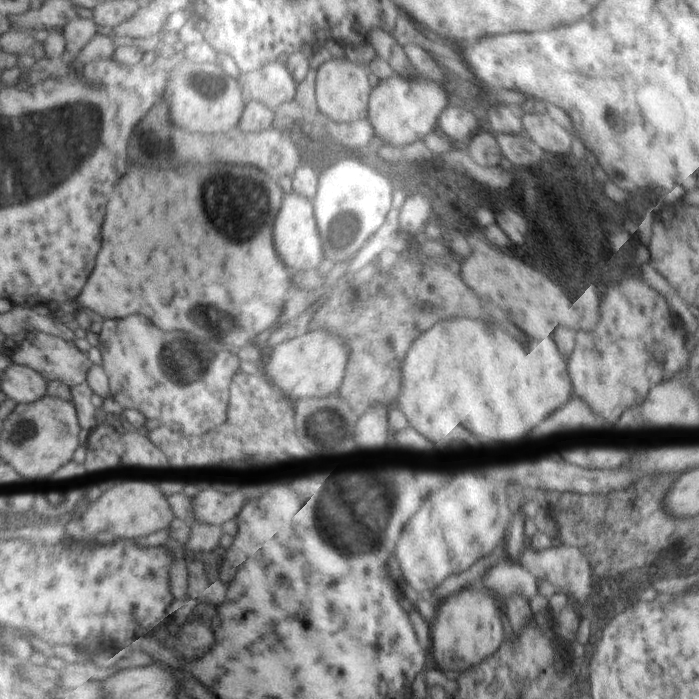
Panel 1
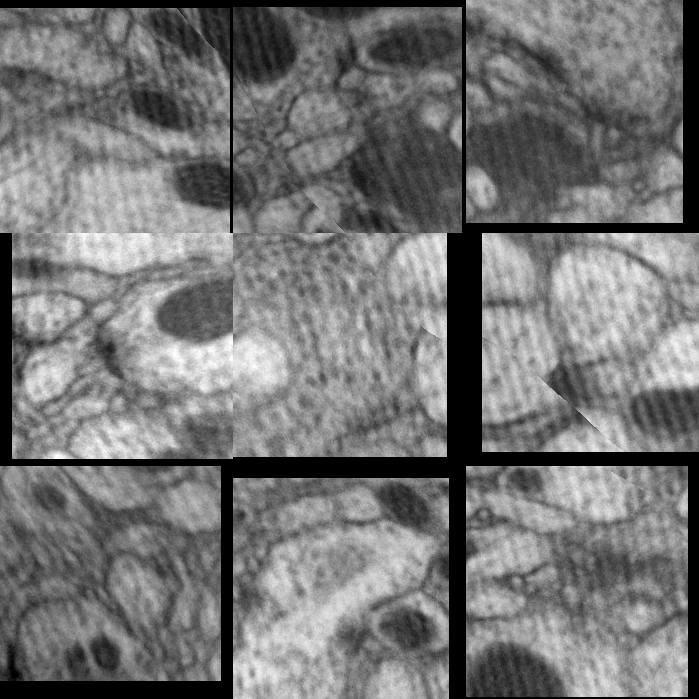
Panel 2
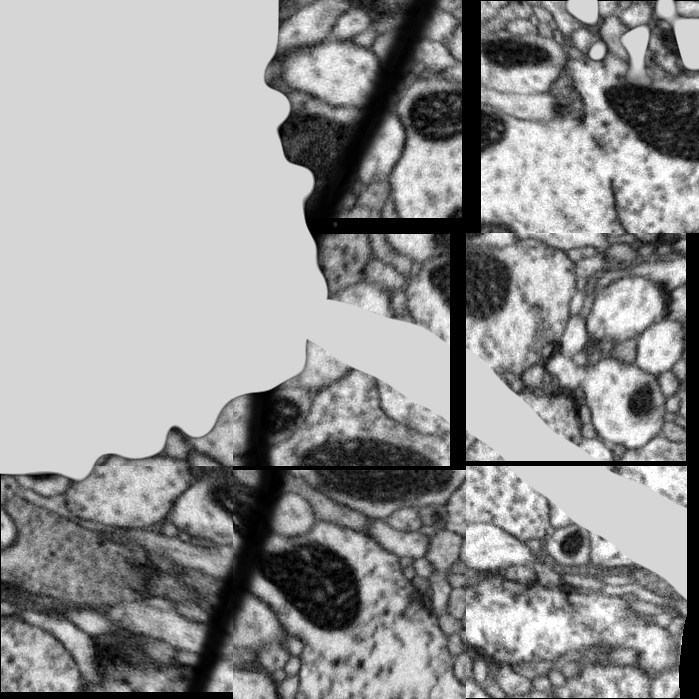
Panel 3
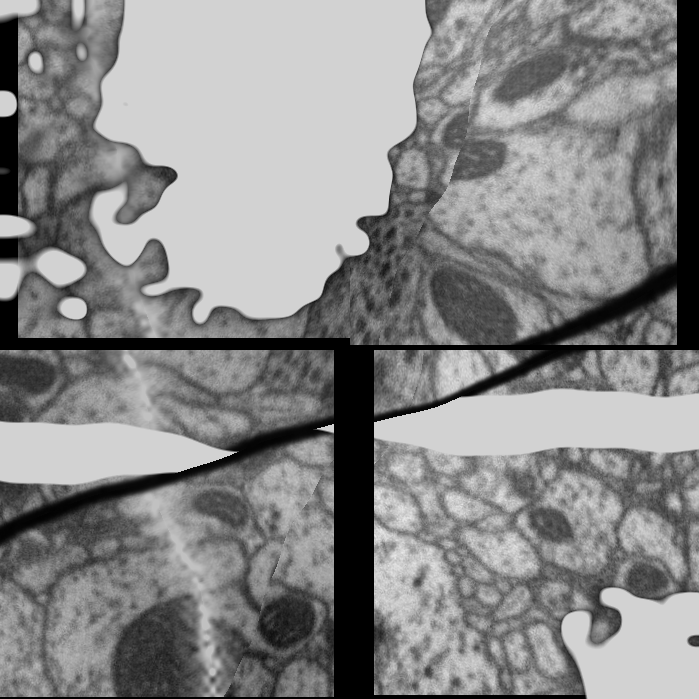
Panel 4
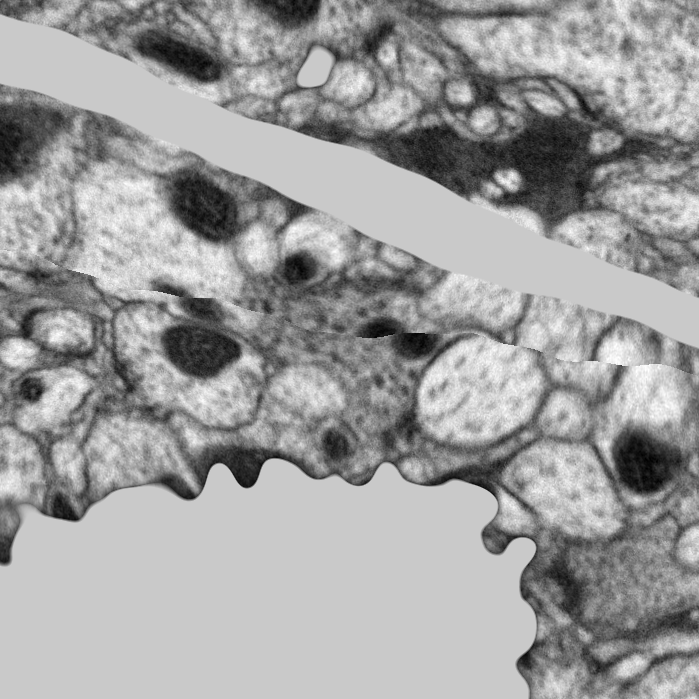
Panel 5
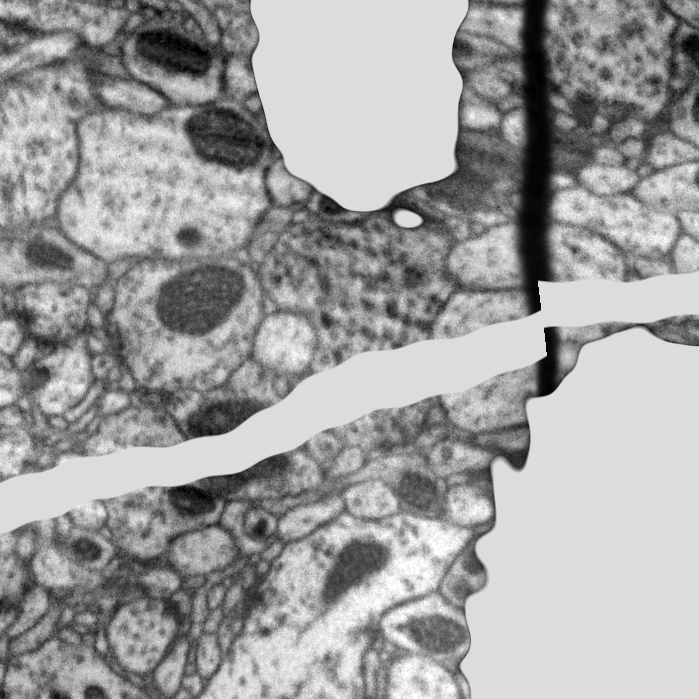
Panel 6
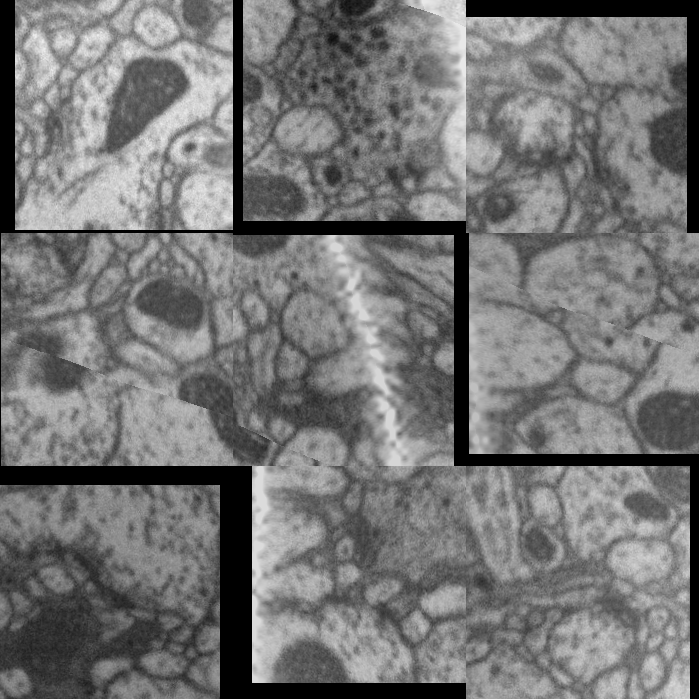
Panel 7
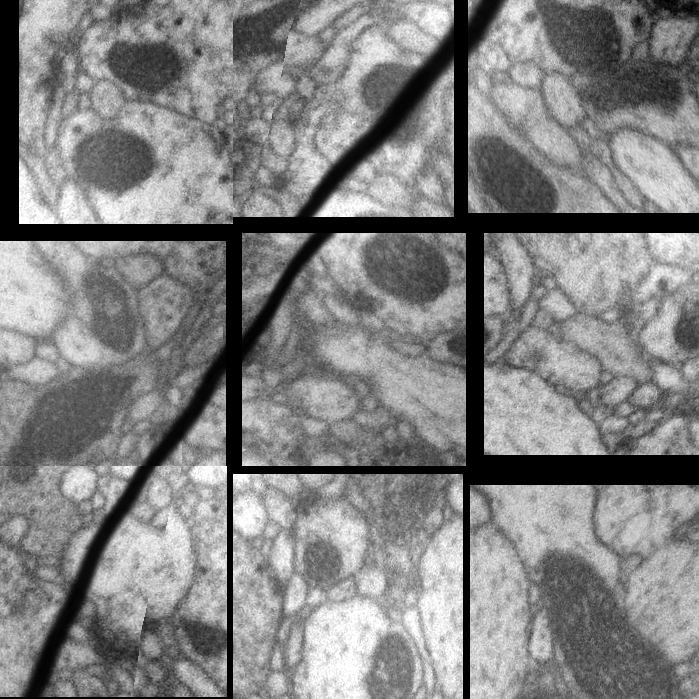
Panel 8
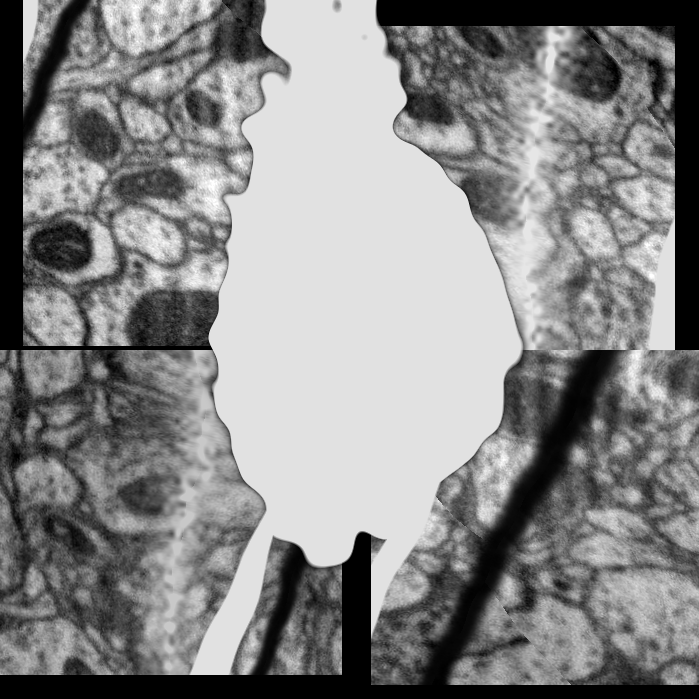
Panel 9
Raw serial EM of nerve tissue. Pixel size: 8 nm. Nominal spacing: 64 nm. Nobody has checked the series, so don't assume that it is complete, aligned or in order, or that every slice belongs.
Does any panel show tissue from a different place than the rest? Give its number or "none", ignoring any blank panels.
8

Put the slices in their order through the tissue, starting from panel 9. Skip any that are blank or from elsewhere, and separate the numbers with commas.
9, 4, 2, 6, 7, 5, 3, 1

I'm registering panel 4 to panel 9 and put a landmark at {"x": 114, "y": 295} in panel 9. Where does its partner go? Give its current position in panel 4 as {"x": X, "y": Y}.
{"x": 252, "y": 669}

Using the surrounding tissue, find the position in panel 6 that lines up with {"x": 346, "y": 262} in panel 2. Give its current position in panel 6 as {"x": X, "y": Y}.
{"x": 367, "y": 246}

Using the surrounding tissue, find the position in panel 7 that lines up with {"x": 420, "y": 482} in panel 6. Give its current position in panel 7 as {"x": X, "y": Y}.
{"x": 201, "y": 8}

